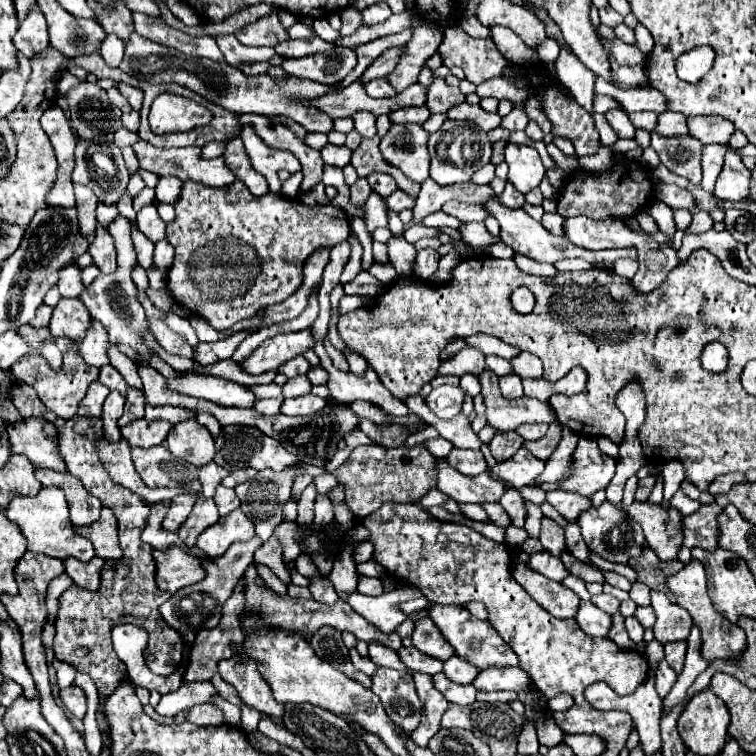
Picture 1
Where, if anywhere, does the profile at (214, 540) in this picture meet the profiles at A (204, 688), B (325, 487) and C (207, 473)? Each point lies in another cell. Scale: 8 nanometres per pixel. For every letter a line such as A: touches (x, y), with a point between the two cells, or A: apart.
A: apart
B: apart
C: apart

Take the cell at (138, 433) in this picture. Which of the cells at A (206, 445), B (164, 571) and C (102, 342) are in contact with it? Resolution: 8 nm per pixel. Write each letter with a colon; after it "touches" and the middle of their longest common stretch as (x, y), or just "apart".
A: touches (168, 434)
B: apart
C: apart

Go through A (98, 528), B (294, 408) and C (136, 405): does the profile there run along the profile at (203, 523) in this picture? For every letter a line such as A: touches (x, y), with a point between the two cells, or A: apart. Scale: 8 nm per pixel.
A: apart
B: apart
C: apart

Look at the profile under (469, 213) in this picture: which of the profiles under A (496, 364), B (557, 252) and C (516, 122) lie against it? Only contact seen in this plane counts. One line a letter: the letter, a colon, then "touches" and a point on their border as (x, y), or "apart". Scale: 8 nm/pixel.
A: apart
B: touches (487, 210)
C: apart

